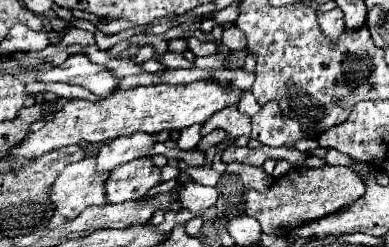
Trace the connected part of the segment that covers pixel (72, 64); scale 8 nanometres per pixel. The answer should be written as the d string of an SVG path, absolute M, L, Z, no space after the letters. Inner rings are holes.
M70 55L58 67L40 69L36 81L44 81L44 83L58 81L68 85L80 85L92 91L94 95L110 95L120 83L120 79L114 73L106 71L102 65L90 63L88 57L84 55Z

